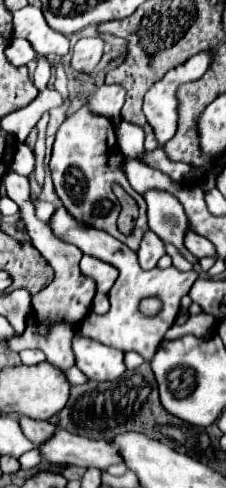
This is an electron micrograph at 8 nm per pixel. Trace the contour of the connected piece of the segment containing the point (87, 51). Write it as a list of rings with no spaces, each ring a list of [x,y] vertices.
[[[79,39],[73,47],[71,69],[77,73],[91,73],[103,55],[101,39]]]

